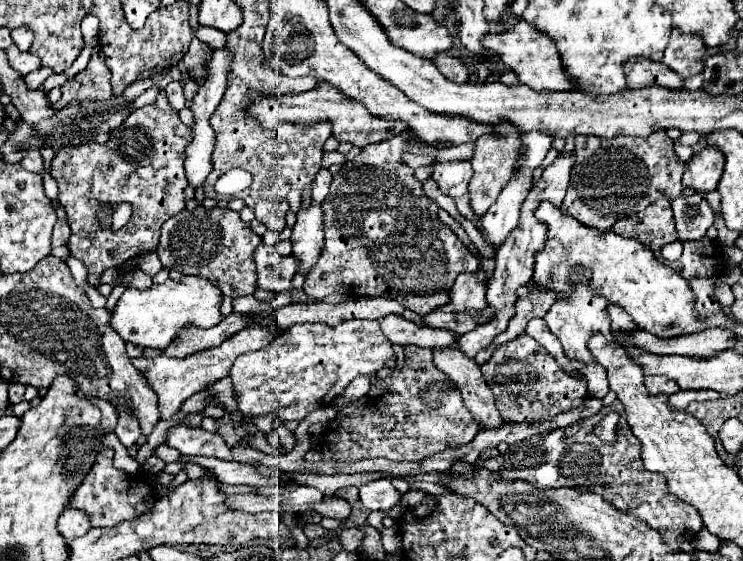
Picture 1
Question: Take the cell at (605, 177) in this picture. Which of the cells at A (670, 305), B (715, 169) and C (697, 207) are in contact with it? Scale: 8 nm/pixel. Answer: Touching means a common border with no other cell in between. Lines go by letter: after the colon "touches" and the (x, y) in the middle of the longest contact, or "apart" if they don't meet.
A: touches (582, 222)
B: touches (683, 183)
C: touches (682, 196)

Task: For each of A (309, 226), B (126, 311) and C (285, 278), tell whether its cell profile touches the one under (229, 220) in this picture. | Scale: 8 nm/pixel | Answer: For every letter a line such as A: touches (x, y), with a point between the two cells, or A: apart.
A: apart
B: touches (208, 280)
C: touches (253, 265)

